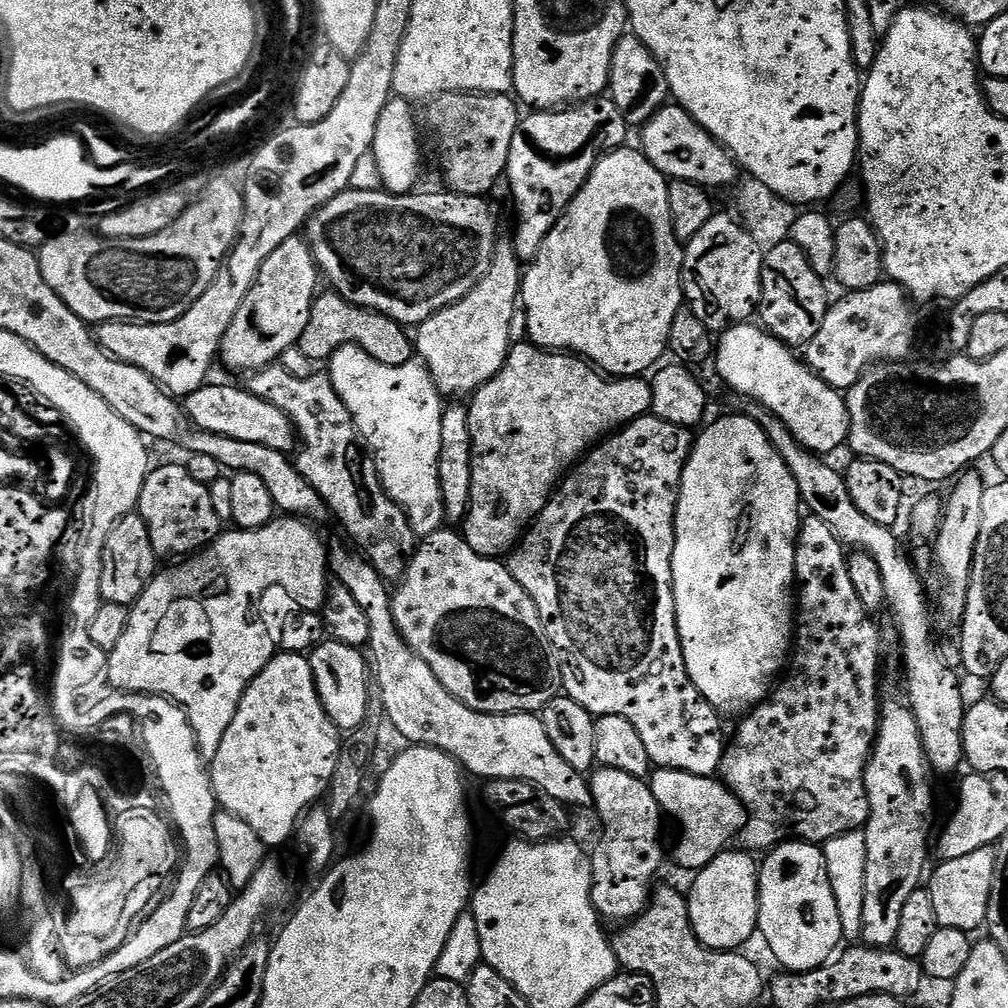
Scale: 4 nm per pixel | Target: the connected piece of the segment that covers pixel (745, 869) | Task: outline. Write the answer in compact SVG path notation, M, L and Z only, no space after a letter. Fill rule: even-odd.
M725 850L717 854L714 859L695 873L696 881L692 889L687 889L688 913L694 934L708 948L717 948L720 952L730 952L743 949L744 943L758 932L760 923L760 878L758 875L758 860L751 851L739 850L732 852Z

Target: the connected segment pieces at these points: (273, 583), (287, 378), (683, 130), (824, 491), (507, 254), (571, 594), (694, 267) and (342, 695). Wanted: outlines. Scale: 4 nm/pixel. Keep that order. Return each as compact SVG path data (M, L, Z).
M287 514L279 518L273 518L266 526L258 530L228 530L221 531L220 535L208 545L200 549L194 556L181 559L173 563L165 570L157 571L152 580L146 586L146 590L139 596L136 603L131 605L128 614L126 634L114 646L114 650L107 653L108 680L113 684L115 691L120 694L151 694L164 696L173 704L180 705L188 716L190 726L196 735L196 745L200 747L201 757L211 762L218 754L218 746L222 746L222 738L226 730L230 730L230 722L234 722L234 714L242 702L242 694L250 686L252 681L271 660L278 655L278 645L282 638L282 626L286 618L295 612L320 612L330 587L330 569L328 566L329 549L324 548L320 536L315 532L313 525L303 518L297 518Z
M277 362L251 373L247 377L247 391L278 406L292 419L298 437L294 463L300 476L318 490L328 503L329 513L352 535L355 547L362 548L363 555L380 577L385 582L400 581L418 545L408 513L381 486L376 463L362 447L354 418L350 410L346 410L346 402L338 398L338 390L334 390L334 382L327 371L320 370L313 376L295 376L282 365Z
M669 102L657 110L654 118L643 125L644 145L642 151L647 160L665 178L689 180L709 190L730 185L740 175L739 165L724 145L713 140L707 130L685 108Z
M753 403L751 408L752 420L762 426L766 438L772 443L774 450L778 450L782 462L786 462L786 466L794 474L803 507L811 515L826 522L830 534L834 534L834 538L838 538L841 544L849 549L865 552L878 564L878 569L882 572L882 586L886 586L884 602L887 611L892 611L892 620L900 631L900 652L904 655L904 676L908 679L906 699L918 722L928 764L936 774L954 771L959 764L965 763L962 726L966 699L964 700L964 692L960 689L959 678L952 673L951 666L940 657L940 652L936 649L936 640L932 637L932 612L928 609L928 596L924 593L924 584L920 581L915 566L908 561L908 556L892 528L866 518L866 514L862 514L862 510L854 506L854 498L850 498L850 490L846 490L844 472L841 469L831 468L824 461L827 459L803 448L794 438L794 434L790 434L787 426L761 404Z
M497 243L490 270L486 270L482 282L466 298L438 310L438 314L426 318L415 329L415 355L432 375L441 397L471 397L502 370L508 357L510 322L518 309L521 283L522 261L516 257L511 243Z
M651 414L638 418L632 424L619 429L615 434L607 437L603 442L591 449L559 481L558 487L552 493L548 505L537 514L532 522L532 527L524 533L519 544L507 557L507 568L512 572L512 577L530 594L534 606L538 610L538 618L544 627L544 636L550 641L551 647L559 656L558 675L562 681L563 691L578 706L582 706L593 718L602 716L617 716L626 718L634 730L638 730L638 738L642 738L642 746L646 746L646 754L652 759L657 769L669 768L695 776L715 777L720 770L720 763L724 757L726 736L720 729L721 713L706 702L706 698L694 686L690 674L686 670L686 662L680 645L680 635L676 625L676 603L672 589L672 555L676 541L676 507L680 501L680 483L688 455L692 453L694 436L691 431L682 426L674 426L674 422L666 422L662 418Z
M714 214L692 240L687 241L684 248L684 269L680 271L680 285L684 288L687 307L691 308L713 333L719 334L734 324L751 321L757 315L762 294L762 262L764 252L761 251L751 234L747 232L739 219L731 220L728 216Z
M328 638L313 648L310 653L316 689L328 717L341 730L357 728L368 716L368 684L370 688L370 668L361 649L351 648L342 642Z

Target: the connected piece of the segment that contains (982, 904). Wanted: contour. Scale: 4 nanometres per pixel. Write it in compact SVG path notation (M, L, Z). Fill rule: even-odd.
M995 847L979 848L974 850L974 854L945 860L937 865L936 873L932 876L932 885L927 885L926 888L934 902L937 925L942 928L962 930L969 934L975 933L975 928L983 929L988 918L990 890L994 882Z

